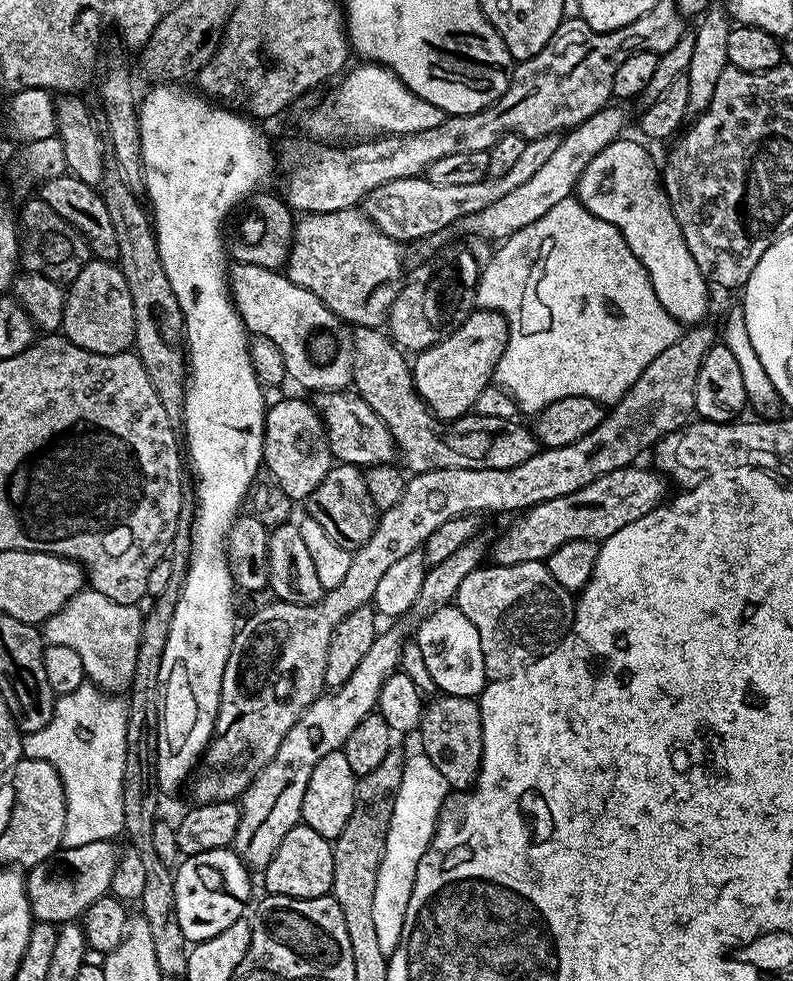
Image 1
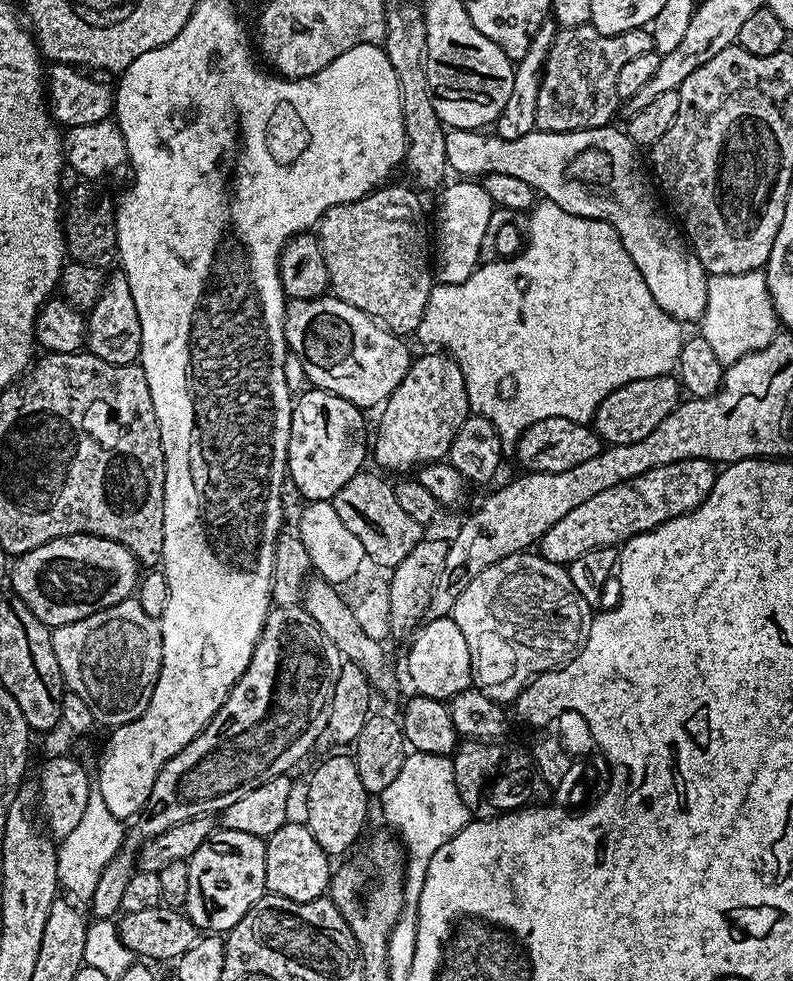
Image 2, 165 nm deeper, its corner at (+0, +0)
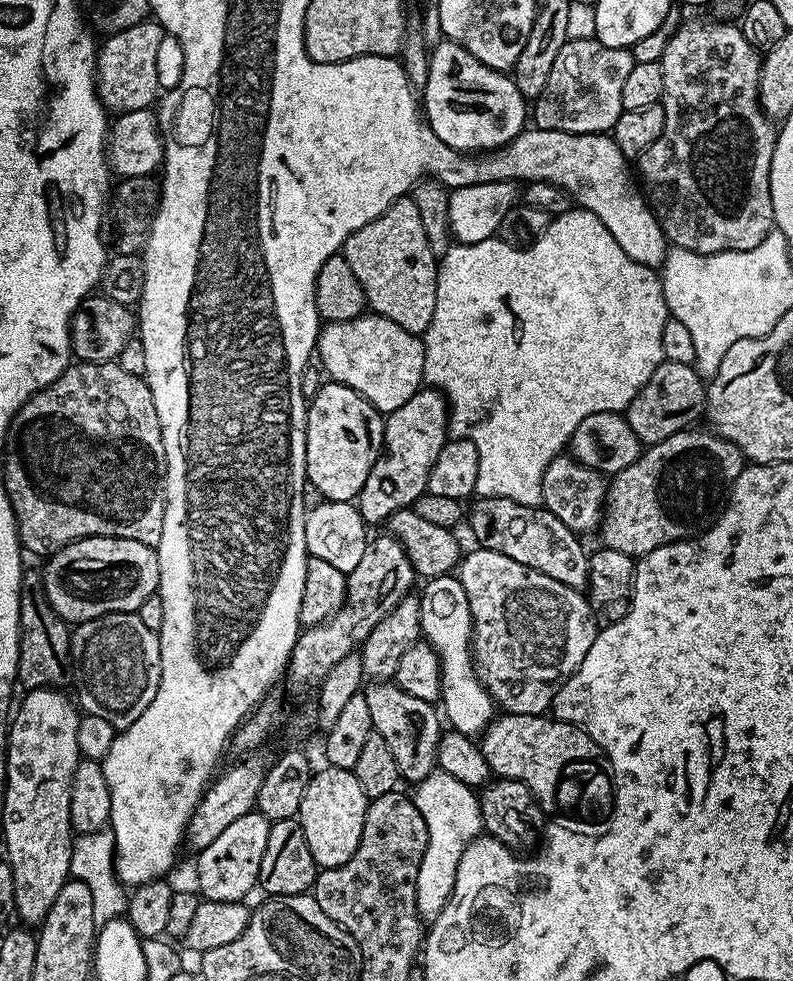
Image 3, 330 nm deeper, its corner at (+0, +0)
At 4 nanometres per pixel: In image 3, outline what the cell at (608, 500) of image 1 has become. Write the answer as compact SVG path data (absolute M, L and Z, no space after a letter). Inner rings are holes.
M685 430L657 444L649 444L626 470L615 473L606 488L604 518L598 529L599 543L610 550L622 550L622 554L639 558L658 550L663 544L687 540L706 531L716 523L728 494L732 491L738 474L746 466L740 447L711 430L696 432Z

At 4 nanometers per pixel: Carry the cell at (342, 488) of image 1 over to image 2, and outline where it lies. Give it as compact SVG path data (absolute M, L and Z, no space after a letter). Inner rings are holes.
M361 470L338 490L338 494L333 496L331 501L334 510L338 510L338 518L354 534L358 534L358 542L362 542L362 550L369 561L372 560L380 568L391 570L418 546L418 542L425 539L426 532L421 524L414 522L402 506L398 506L395 487L391 483L387 484L383 480L383 475L375 471ZM380 475L380 476L375 476Z

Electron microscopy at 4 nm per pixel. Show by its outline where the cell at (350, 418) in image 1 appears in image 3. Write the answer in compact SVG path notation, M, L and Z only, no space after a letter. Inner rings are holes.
M489 496L473 499L471 504L466 512L466 524L472 527L472 536L479 547L506 554L506 558L514 558L514 562L522 562L522 566L530 566L530 570L538 570L546 574L546 578L562 582L562 586L587 589L589 549L584 549L580 541L583 539L571 532L566 522L559 520L548 508L522 506L522 502L514 502L510 498Z

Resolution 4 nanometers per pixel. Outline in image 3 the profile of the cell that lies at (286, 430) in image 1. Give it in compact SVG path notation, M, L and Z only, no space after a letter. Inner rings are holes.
M335 382L321 384L316 396L307 405L307 410L306 480L322 492L325 500L355 501L374 462L380 457L380 451L384 445L385 417L369 400L362 398L362 394L358 394L350 386Z

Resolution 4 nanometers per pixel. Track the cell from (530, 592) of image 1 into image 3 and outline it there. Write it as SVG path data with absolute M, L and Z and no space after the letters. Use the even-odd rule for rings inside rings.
M473 547L473 552L463 557L458 565L458 579L462 590L466 590L466 602L470 602L472 615L472 659L476 673L484 684L484 689L491 694L497 705L501 704L504 712L514 714L534 714L543 716L551 709L552 699L558 694L565 680L578 670L586 650L594 642L598 623L592 617L594 611L587 595L583 591L562 586L554 578L546 578L506 554L494 550Z

